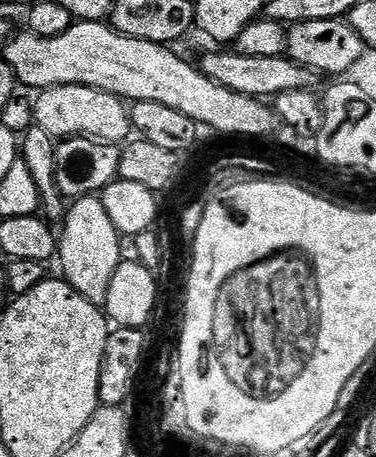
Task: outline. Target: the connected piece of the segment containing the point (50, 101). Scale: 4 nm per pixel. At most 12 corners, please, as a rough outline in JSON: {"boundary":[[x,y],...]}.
{"boundary":[[75,84],[44,88],[34,122],[50,136],[121,145],[120,96]]}

